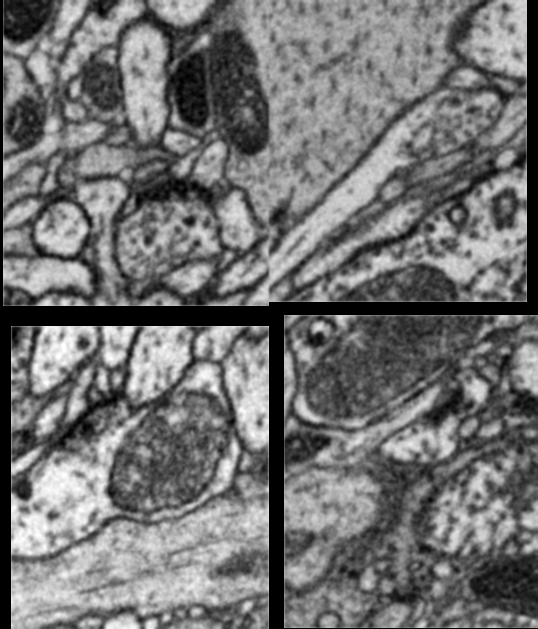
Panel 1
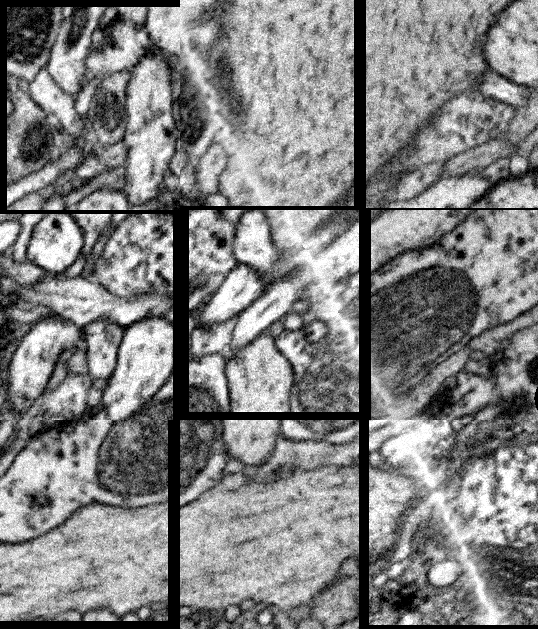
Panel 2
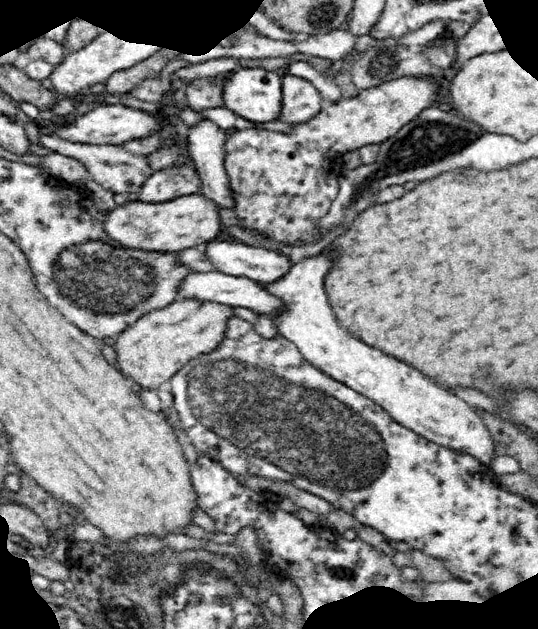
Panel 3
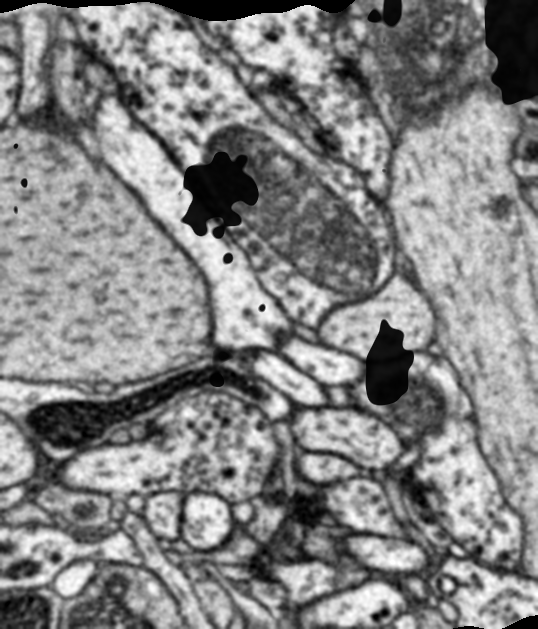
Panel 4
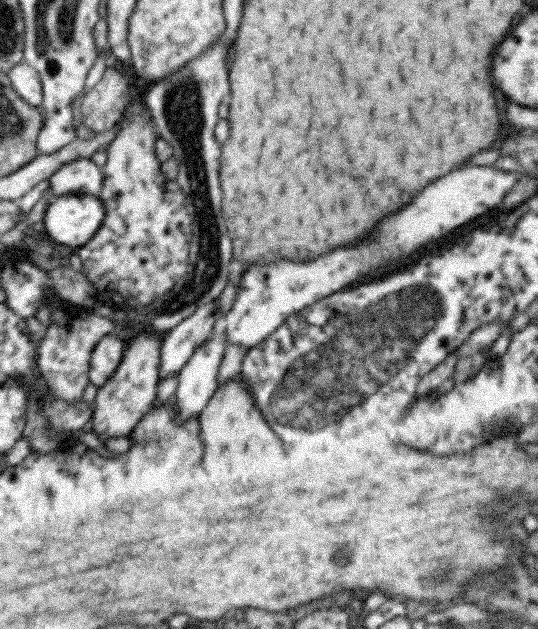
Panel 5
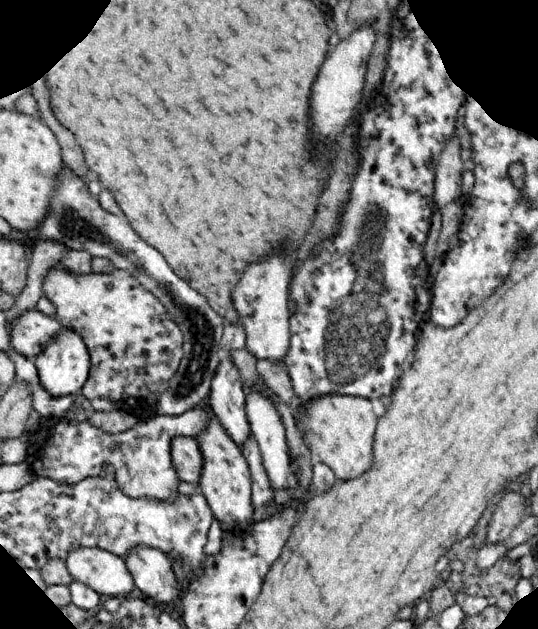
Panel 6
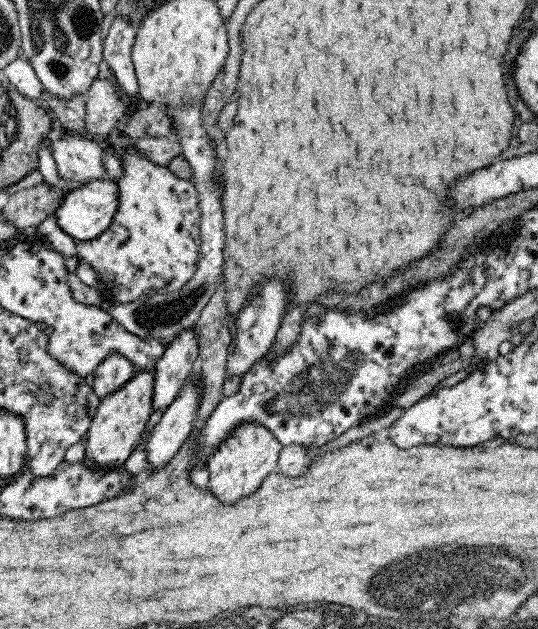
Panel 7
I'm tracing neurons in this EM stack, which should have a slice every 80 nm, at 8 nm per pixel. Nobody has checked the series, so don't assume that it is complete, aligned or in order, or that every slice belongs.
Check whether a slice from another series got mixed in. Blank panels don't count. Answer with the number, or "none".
none

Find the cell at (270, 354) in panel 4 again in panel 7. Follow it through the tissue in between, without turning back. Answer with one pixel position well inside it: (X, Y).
(180, 356)

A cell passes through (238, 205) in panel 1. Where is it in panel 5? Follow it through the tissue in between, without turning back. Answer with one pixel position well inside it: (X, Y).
(268, 295)

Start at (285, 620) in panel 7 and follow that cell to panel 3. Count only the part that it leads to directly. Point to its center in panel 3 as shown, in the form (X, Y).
(18, 520)

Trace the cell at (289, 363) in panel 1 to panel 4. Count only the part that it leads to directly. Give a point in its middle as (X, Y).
(397, 320)

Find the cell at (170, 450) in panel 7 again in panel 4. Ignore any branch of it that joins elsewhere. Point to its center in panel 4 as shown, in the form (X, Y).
(329, 366)

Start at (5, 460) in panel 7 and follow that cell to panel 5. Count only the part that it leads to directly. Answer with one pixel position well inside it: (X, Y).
(5, 418)

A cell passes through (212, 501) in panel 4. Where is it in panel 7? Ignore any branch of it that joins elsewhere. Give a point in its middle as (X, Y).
(85, 213)

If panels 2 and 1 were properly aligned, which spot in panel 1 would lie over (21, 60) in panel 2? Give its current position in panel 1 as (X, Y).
(15, 38)

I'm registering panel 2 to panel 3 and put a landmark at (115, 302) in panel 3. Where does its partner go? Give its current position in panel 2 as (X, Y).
(189, 451)

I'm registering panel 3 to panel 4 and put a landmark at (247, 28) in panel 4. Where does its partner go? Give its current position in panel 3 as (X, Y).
(383, 579)

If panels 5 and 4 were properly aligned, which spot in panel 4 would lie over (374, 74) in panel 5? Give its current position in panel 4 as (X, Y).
(14, 241)

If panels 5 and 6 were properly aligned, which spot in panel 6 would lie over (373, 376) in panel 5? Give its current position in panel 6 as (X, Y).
(390, 286)

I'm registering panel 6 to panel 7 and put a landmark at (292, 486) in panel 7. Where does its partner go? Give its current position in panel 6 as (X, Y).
(401, 426)

